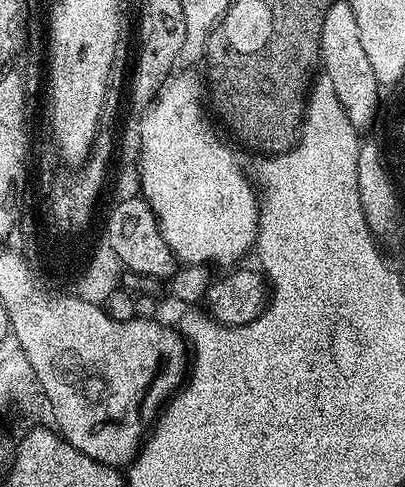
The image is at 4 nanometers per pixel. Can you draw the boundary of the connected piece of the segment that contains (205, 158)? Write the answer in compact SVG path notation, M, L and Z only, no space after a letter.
M172 75L168 79L154 102L142 113L137 167L141 196L154 210L161 234L180 265L220 264L223 270L227 270L238 265L242 261L239 259L254 249L255 236L259 233L261 200L252 177L243 173L230 146L219 141L218 134L203 117L203 100L199 97L198 82L191 76L179 75Z

